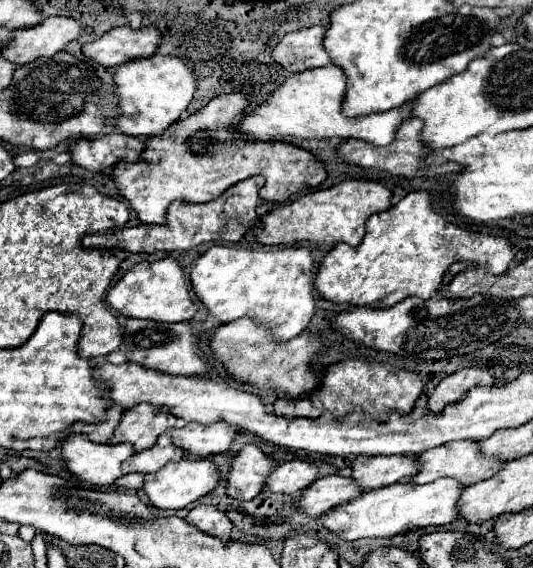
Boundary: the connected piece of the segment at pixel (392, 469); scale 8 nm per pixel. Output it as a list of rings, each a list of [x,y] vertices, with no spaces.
[[[358,456],[350,468],[360,488],[374,490],[410,480],[418,472],[418,460],[414,456]]]

